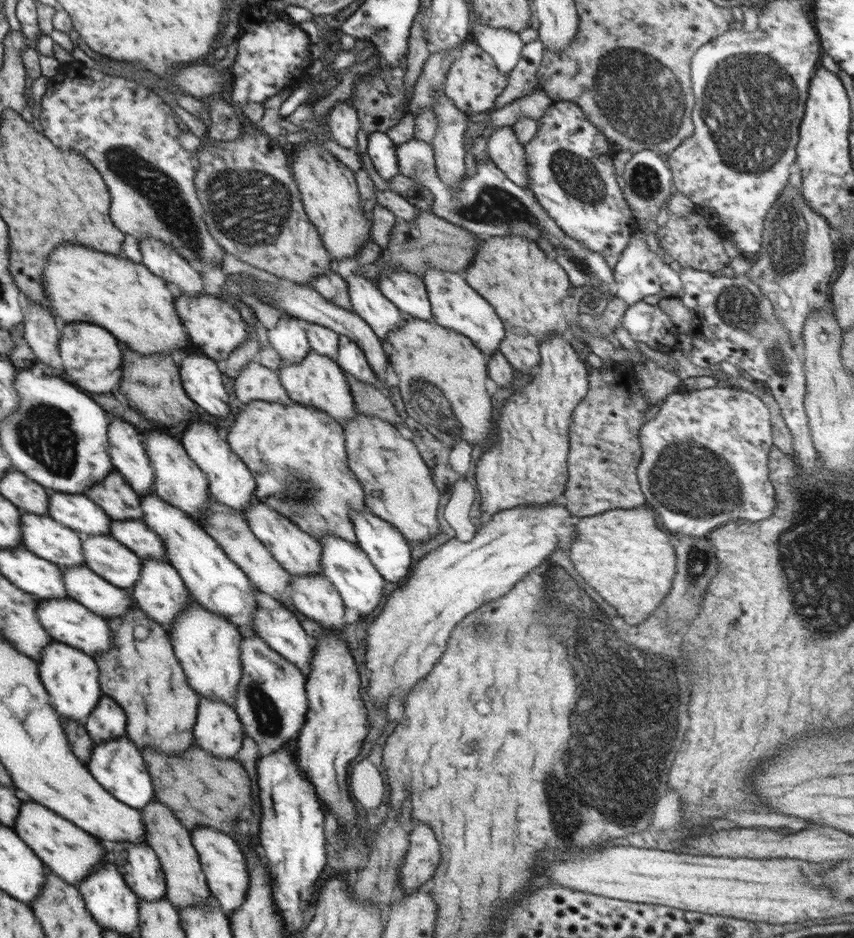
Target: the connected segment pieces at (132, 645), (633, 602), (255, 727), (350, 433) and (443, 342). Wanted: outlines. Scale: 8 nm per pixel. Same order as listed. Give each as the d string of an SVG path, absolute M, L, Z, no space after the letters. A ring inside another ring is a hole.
M134 600L131 609L123 615L106 618L114 633L114 645L107 652L94 655L93 658L99 665L99 682L102 684L103 694L114 699L127 713L127 734L126 736L144 750L144 744L154 746L155 749L167 755L183 755L192 746L192 726L198 720L196 710L199 710L198 693L187 681L186 671L179 663L175 654L170 634L159 622L150 618ZM145 626L148 628L148 636L143 640L134 637L134 628Z
M645 505L575 520L575 541L568 548L573 567L629 625L644 622L661 608L676 574L673 534L660 530L657 515Z
M256 634L242 640L240 660L242 676L236 689L235 705L248 736L270 752L296 741L308 710L306 675Z
M356 411L356 420L352 418L344 426L343 432L348 466L362 486L365 506L377 517L396 527L407 541L428 541L440 532L436 519L440 492L430 468L422 460L415 444L402 438L392 423Z
M405 317L397 329L392 329L387 336L393 351L389 356L393 372L397 374L399 389L403 400L406 400L406 414L436 438L444 446L454 448L460 440L466 440L470 446L480 446L492 438L492 402L491 394L486 389L488 380L486 356L468 337L457 330L445 329L434 320L422 320L416 317Z

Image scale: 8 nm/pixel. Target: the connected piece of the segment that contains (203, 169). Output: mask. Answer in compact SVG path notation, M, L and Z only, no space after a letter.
M259 128L246 131L244 136L232 141L216 141L208 137L207 132L204 136L209 144L202 143L201 148L196 148L199 150L200 168L195 182L211 234L228 254L238 260L270 275L311 286L312 279L330 269L330 254L303 209L300 191L288 169L288 158L282 146Z

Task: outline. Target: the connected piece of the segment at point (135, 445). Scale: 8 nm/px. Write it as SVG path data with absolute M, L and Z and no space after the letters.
M114 417L110 426L111 458L114 470L123 474L136 495L153 493L155 480L154 469L146 457L144 436L130 423Z

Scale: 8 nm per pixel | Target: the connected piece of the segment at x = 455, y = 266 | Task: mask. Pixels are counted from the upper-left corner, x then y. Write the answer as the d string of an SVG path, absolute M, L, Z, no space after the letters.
M419 211L414 222L398 219L398 224L393 226L389 243L380 255L380 260L386 262L384 266L404 269L422 278L428 269L463 273L467 266L471 265L481 237L436 217L432 212Z

